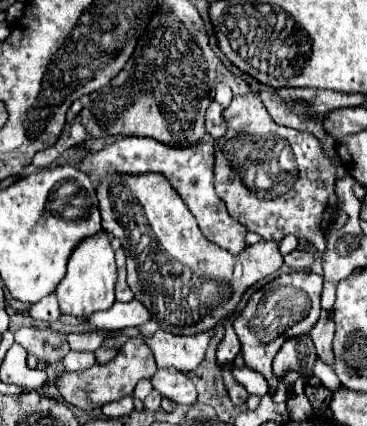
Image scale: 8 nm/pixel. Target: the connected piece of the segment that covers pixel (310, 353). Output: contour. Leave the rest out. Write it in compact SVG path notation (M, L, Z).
M293 337L291 341L283 343L283 349L279 349L275 361L273 361L273 373L275 377L285 375L287 371L307 373L313 369L313 363L317 361L317 351L311 341L311 337Z

